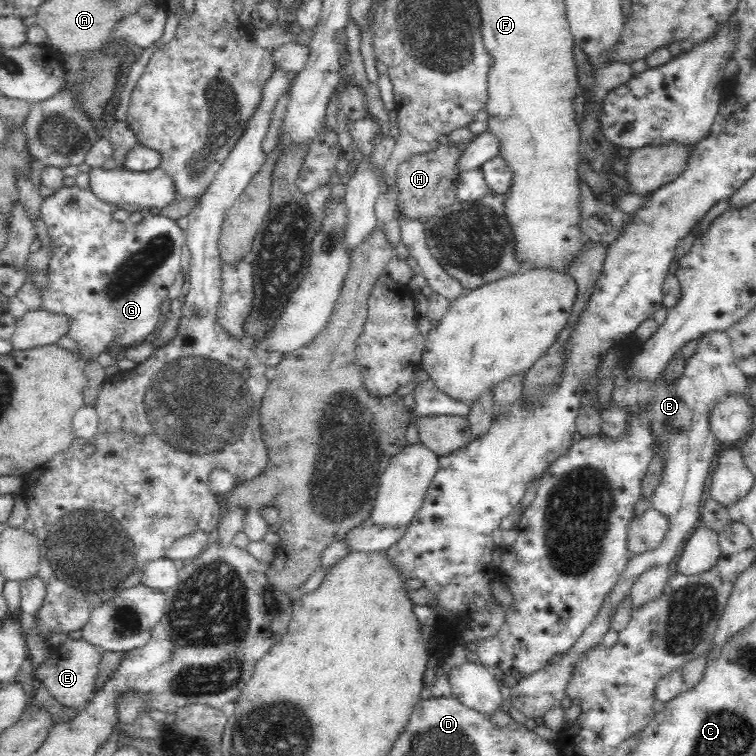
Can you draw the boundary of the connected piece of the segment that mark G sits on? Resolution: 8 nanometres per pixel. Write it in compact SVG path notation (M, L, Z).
M78 185L54 190L52 196L44 197L40 205L39 212L54 247L52 260L46 268L48 288L42 292L42 308L70 317L67 336L78 344L82 365L87 358L96 359L98 353L109 352L106 349L111 344L128 348L141 343L162 320L160 304L167 298L168 289L181 271L180 254L186 244L186 233L178 222L164 214L153 214L148 207L138 206L131 209L141 210L143 217L140 223L121 222L112 215L119 207L100 200L89 189Z

